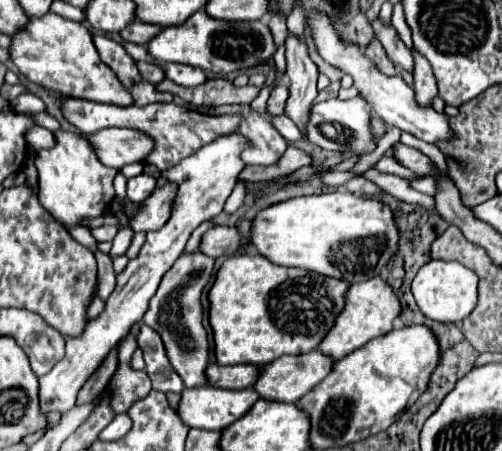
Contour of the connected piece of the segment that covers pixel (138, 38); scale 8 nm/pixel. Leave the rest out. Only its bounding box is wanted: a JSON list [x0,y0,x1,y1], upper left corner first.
[119,19,163,45]

